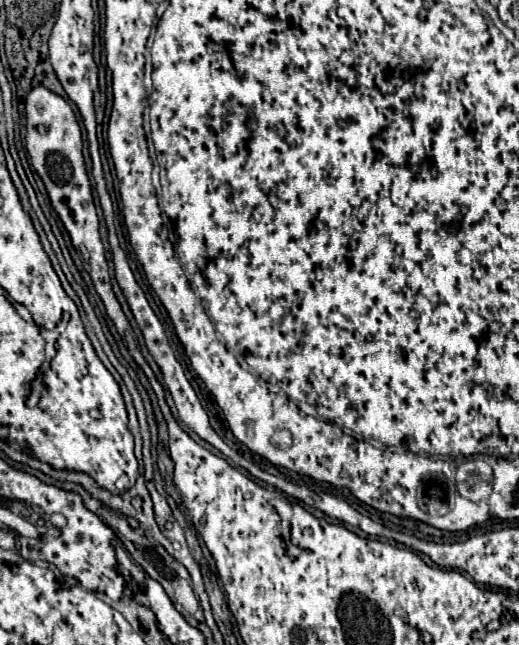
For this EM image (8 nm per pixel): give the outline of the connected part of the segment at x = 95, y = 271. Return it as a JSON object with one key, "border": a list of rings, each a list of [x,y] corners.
{"border":[[[42,85],[34,87],[26,97],[26,149],[32,159],[34,169],[38,171],[38,175],[42,177],[42,181],[46,185],[48,197],[56,209],[56,213],[60,215],[60,219],[72,239],[72,245],[78,251],[80,251],[80,247],[84,247],[88,251],[88,261],[84,263],[84,267],[90,273],[100,299],[104,301],[108,317],[114,321],[118,333],[122,337],[126,337],[126,333],[132,333],[132,329],[130,329],[130,323],[128,323],[118,299],[112,293],[105,248],[100,239],[99,219],[96,207],[94,207],[94,199],[92,199],[92,187],[88,181],[86,167],[84,167],[80,125],[74,117],[72,107],[60,95],[52,93],[50,89],[46,89]]]}

